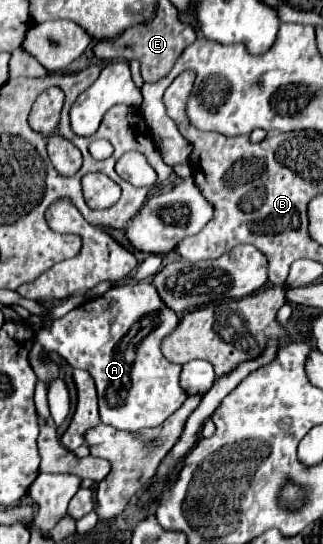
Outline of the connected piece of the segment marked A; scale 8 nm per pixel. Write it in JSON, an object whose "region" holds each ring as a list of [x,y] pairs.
{"region":[[[134,282],[110,288],[104,296],[80,304],[64,318],[54,320],[50,328],[40,328],[34,334],[34,342],[38,342],[46,352],[56,352],[58,356],[62,356],[72,368],[82,368],[90,372],[98,388],[102,424],[108,424],[116,430],[136,432],[146,426],[160,426],[188,398],[188,394],[180,386],[182,366],[168,362],[160,352],[162,338],[178,324],[178,320],[180,318],[176,316],[176,312],[172,312],[162,302],[154,284]]]}

